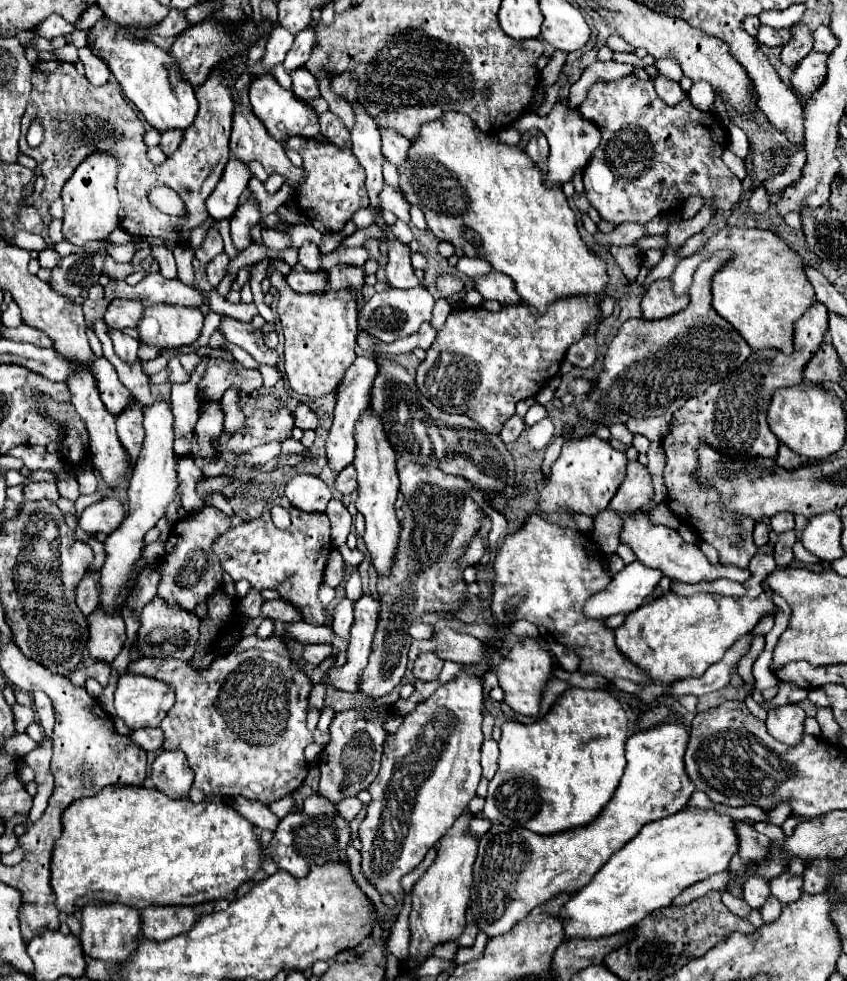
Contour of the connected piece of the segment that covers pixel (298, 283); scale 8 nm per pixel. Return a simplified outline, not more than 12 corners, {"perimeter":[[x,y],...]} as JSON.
{"perimeter":[[326,273],[286,275],[286,283],[296,293],[322,293]]}

